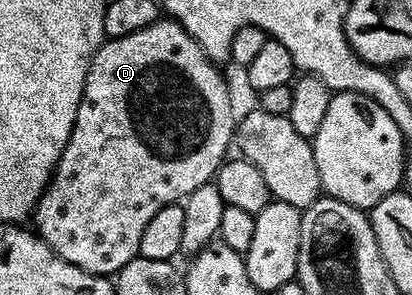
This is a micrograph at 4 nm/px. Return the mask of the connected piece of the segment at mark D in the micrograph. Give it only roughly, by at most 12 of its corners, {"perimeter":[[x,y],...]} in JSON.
{"perimeter":[[167,16],[107,38],[33,211],[114,276],[214,179],[227,82]]}

